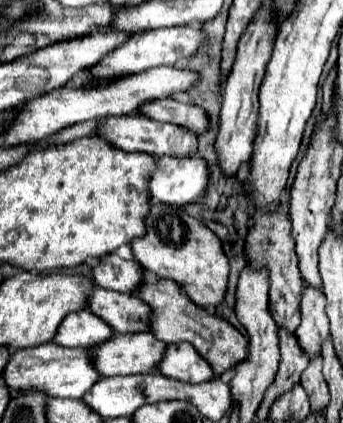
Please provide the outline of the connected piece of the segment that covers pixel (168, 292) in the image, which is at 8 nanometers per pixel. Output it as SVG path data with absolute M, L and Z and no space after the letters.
M158 280L158 282L142 282L138 288L138 296L152 308L152 324L150 332L162 342L188 342L198 354L212 366L216 376L222 376L228 368L240 364L248 358L248 340L224 318L210 314L208 310L196 306L176 282Z

